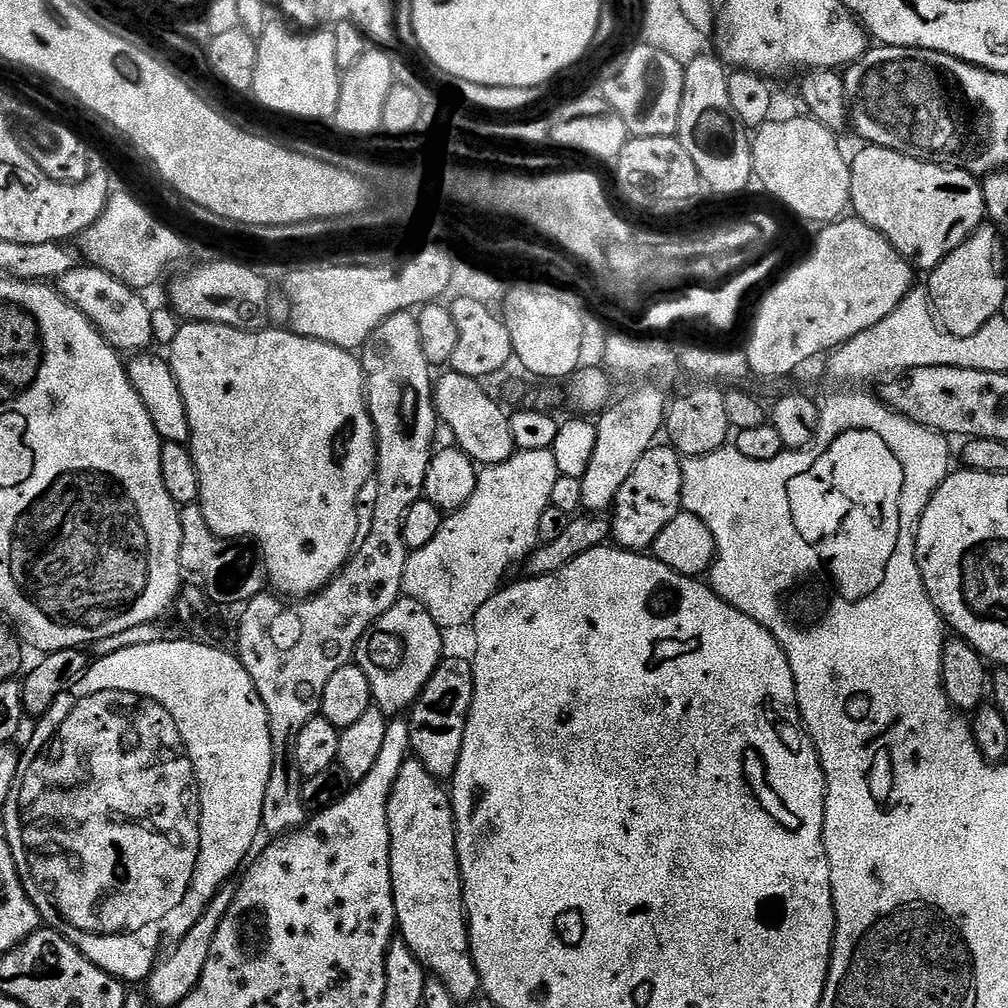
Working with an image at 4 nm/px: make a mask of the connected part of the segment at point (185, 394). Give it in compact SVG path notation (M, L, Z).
M184 322L178 330L178 338L174 338L170 345L170 363L178 382L178 390L182 390L182 402L186 402L186 418L190 422L190 451L200 475L198 503L206 518L206 526L210 526L214 534L227 540L245 540L255 544L260 549L267 583L281 597L303 598L315 596L327 586L348 563L348 557L357 547L362 524L360 528L360 512L356 509L356 503L360 500L360 491L367 484L369 487L376 471L376 428L368 413L368 401L364 394L364 370L359 359L347 348L327 344L325 340L297 336L291 330L279 332L280 330L276 326L268 326L263 330L245 330L221 324Z

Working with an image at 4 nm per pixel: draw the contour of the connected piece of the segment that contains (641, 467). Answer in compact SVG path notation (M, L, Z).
M660 442L638 458L638 466L634 466L622 490L618 490L616 502L610 509L611 539L629 552L644 552L651 549L658 534L662 534L681 511L682 457L675 448Z

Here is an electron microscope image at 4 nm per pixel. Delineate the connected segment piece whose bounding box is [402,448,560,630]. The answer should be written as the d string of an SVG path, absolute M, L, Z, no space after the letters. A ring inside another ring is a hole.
M551 448L546 450L517 450L506 462L489 464L483 469L482 478L476 481L476 540L443 540L437 538L426 542L426 546L409 551L406 570L402 574L403 595L409 600L426 606L426 614L434 618L441 630L448 628L467 629L475 620L478 610L505 583L504 575L512 564L527 561L541 543L538 521L551 505L554 482L558 482L560 471L554 462Z

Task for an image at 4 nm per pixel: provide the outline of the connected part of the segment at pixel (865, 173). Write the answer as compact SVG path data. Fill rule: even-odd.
M864 146L864 149L862 149L856 157L853 155L850 160L850 167L852 169L851 211L855 213L862 222L868 223L874 230L880 231L890 242L890 246L893 247L893 250L907 259L916 270L921 270L921 268L925 268L925 270L936 268L950 253L952 253L952 251L954 251L954 249L958 246L962 246L962 242L966 242L972 237L972 233L975 232L981 224L985 223L984 189L981 181L973 176L971 172L963 172L960 168L945 168L942 164L927 164L926 162L915 160L909 156L903 156L901 152L895 152L889 148L878 148L875 146Z

